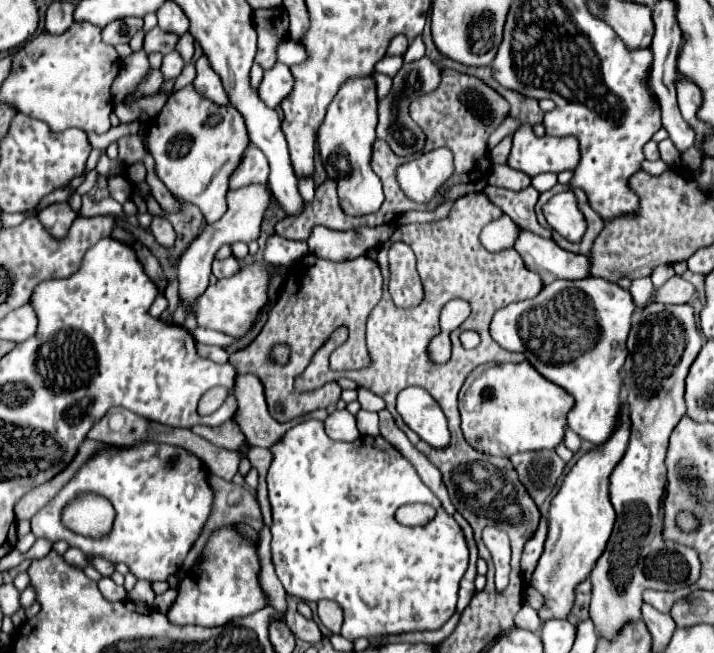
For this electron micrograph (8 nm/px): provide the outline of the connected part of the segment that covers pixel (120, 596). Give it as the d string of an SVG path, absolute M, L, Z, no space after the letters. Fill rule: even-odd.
M101 578L99 580L99 590L109 602L123 602L127 600L127 592L123 586L117 586L111 578Z

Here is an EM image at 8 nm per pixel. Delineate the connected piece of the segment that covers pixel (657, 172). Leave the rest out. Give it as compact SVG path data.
M645 160L643 162L643 170L651 176L661 176L663 172L669 172L669 170L675 170L675 168L669 168L669 164L665 164L663 160L657 160L657 162L649 162Z

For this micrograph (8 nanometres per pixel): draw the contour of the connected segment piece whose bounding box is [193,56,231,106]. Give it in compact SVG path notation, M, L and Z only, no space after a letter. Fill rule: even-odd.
M201 56L195 62L195 66L197 66L197 78L193 82L195 90L199 90L205 98L209 98L217 106L229 106L231 102L229 102L229 96L227 96L227 92L223 88L223 82L221 82L219 74L213 72L207 56Z

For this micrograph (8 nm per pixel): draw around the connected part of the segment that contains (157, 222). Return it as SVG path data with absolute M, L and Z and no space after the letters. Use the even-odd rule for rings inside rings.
M153 218L153 222L151 222L151 232L153 232L155 240L157 240L163 248L171 250L171 248L175 246L177 234L175 234L175 230L173 230L173 226L171 226L171 222L169 222L167 218Z

